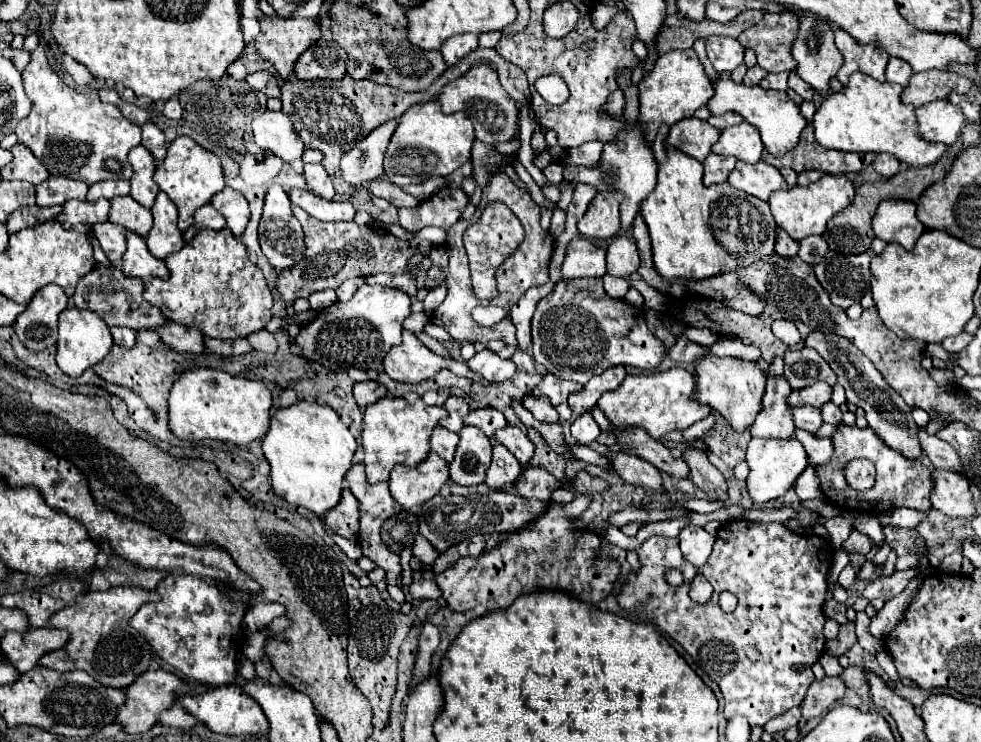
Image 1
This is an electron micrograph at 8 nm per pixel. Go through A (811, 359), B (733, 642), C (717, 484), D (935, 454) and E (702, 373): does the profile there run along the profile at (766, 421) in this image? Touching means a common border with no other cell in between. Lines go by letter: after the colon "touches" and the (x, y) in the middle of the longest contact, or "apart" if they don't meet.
A: touches (787, 382)
B: apart
C: apart
D: apart
E: touches (761, 403)

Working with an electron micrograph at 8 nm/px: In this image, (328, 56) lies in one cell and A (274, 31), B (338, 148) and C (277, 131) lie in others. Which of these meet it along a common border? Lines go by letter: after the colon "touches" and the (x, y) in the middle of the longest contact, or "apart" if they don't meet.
A: touches (299, 57)
B: touches (321, 78)
C: apart

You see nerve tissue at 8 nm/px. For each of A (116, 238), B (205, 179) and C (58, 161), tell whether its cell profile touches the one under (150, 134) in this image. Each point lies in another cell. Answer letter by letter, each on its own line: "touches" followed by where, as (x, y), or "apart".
A: apart
B: touches (165, 155)
C: touches (140, 134)

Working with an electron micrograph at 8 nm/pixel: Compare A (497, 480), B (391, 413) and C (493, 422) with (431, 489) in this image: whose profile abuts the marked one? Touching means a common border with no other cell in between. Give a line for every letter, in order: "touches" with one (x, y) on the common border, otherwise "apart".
A: apart
B: touches (407, 465)
C: apart

